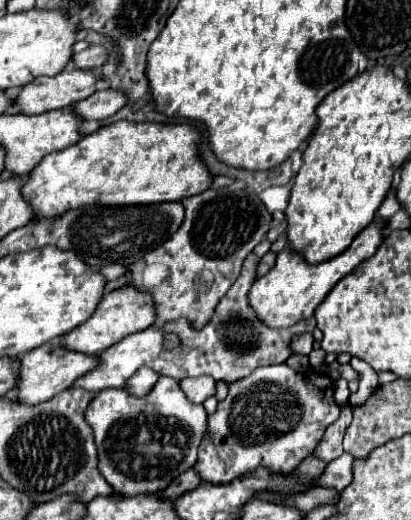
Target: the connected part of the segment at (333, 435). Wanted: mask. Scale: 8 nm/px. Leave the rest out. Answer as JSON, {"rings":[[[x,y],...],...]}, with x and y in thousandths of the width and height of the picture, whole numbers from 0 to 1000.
{"rings":[[[837,783],[832,794],[827,794],[827,806],[813,810],[813,813],[793,825],[793,833],[788,833],[779,856],[769,860],[764,875],[779,879],[779,883],[788,883],[793,890],[808,887],[808,883],[818,883],[818,879],[827,879],[827,875],[837,871],[837,867],[832,867],[837,829],[847,825],[852,810],[856,810],[856,790],[852,790],[852,783]]]}

